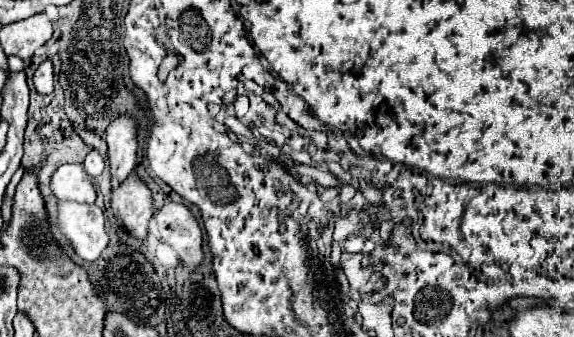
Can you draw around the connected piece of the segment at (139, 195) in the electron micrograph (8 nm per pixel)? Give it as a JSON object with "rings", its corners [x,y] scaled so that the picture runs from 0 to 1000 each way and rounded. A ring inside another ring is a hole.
{"rings":[[[237,516],[195,564],[192,617],[233,706],[254,706],[265,647],[265,576]]]}

